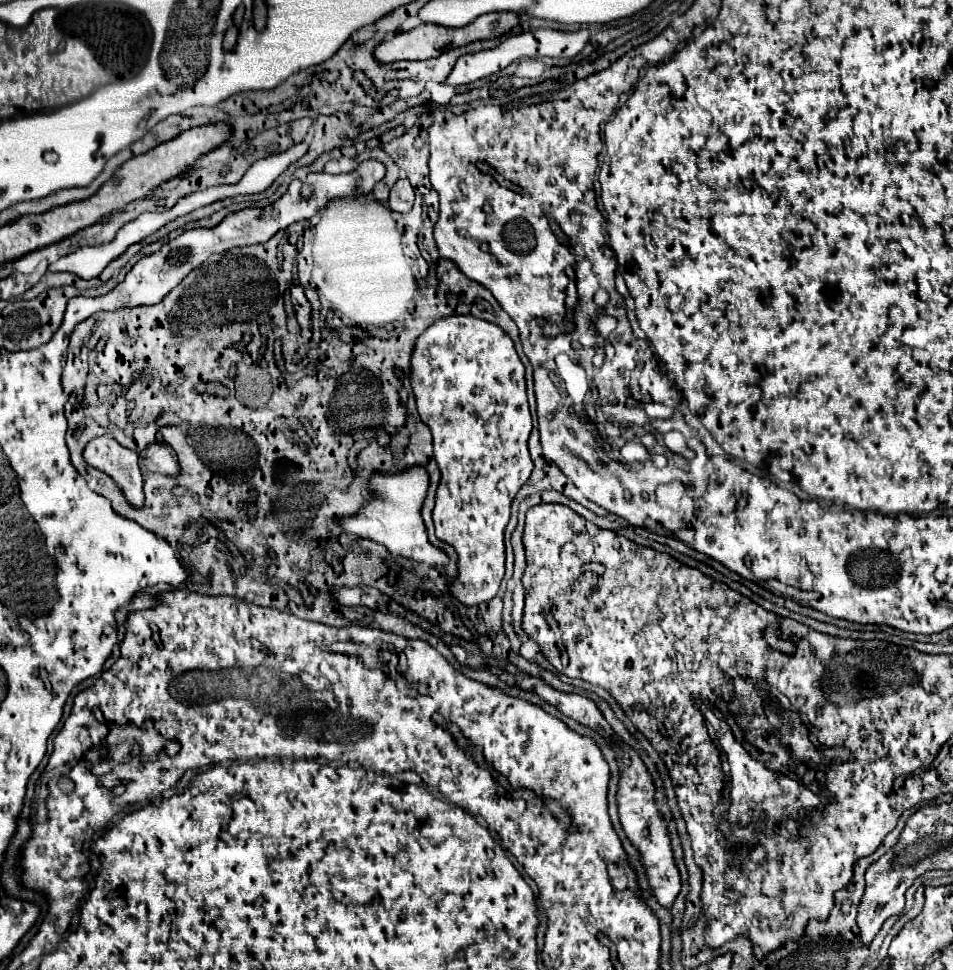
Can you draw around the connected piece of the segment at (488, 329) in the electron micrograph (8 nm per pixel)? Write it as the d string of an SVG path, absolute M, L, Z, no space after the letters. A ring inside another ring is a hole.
M473 315L445 317L435 321L417 339L417 349L411 357L411 385L421 421L433 433L435 459L441 471L433 509L435 535L457 551L459 575L449 583L449 593L463 605L479 605L493 599L499 591L505 573L503 531L509 523L511 501L533 471L527 447L531 415L525 393L525 367L511 337L495 323Z

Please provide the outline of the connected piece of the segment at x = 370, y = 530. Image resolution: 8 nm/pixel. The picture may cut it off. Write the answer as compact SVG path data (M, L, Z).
M411 467L405 473L397 473L397 475L373 473L369 487L375 491L375 499L367 507L363 507L357 515L341 519L339 523L347 533L385 545L391 551L391 555L423 561L427 565L441 569L443 573L447 565L447 555L429 543L427 529L421 519L421 505L427 493L427 485L429 485L429 477L427 477L427 471L421 467Z

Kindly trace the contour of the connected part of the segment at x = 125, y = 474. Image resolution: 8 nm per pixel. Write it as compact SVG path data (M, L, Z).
M111 435L95 437L83 449L83 459L109 475L123 491L125 499L133 507L143 507L143 475L139 467L139 454L127 447L121 447Z

